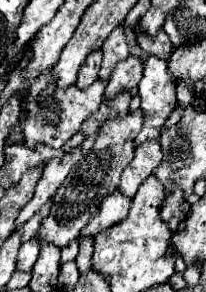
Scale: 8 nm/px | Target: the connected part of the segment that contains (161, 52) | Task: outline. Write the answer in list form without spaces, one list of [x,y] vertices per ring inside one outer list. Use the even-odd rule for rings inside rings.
[[[137,24],[135,34],[137,34],[137,42],[139,42],[143,52],[153,54],[161,60],[169,60],[173,46],[171,46],[171,40],[165,36],[165,32],[159,32],[159,36],[153,36],[153,38],[151,36],[139,36],[139,24]]]

